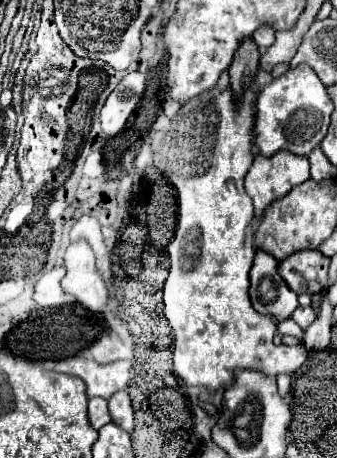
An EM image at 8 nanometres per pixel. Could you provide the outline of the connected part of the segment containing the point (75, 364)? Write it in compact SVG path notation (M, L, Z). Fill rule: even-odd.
M70 357L58 361L56 371L76 375L86 381L88 397L104 397L110 399L116 391L126 389L128 381L132 379L130 361L112 361L112 363L96 363L94 359L84 357Z

